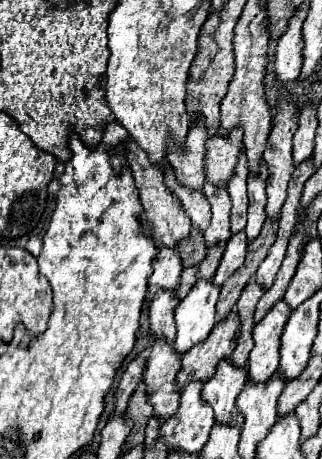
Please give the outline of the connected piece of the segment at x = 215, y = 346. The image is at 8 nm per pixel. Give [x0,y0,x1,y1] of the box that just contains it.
[176,312,238,390]

